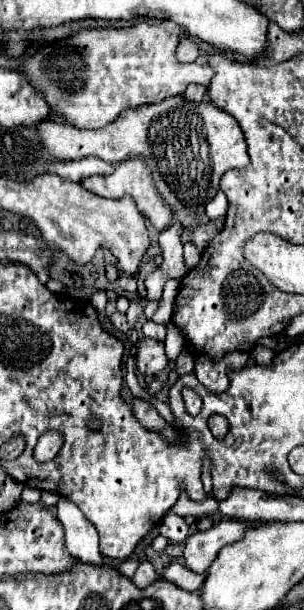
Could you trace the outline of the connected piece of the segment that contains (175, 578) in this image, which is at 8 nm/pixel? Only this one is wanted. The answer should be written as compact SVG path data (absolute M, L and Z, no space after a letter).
M172 562L169 566L165 566L161 578L169 580L175 586L179 586L181 590L189 590L189 592L199 590L201 584L205 582L205 574L197 574L179 562Z

